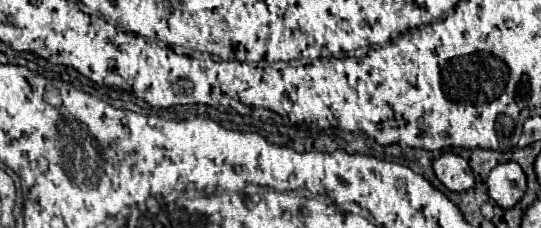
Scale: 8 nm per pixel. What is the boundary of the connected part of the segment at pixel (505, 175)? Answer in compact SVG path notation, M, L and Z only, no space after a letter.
M505 162L491 170L487 178L489 198L501 208L513 208L525 194L525 174L517 162Z

